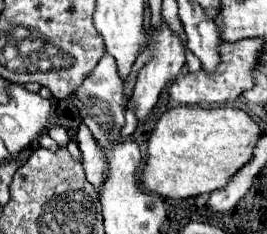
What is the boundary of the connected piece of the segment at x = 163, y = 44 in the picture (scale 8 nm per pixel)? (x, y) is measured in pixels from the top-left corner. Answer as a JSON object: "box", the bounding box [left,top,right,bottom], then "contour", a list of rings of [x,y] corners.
{"box":[128,25,186,125],"contour":[[[162,25],[160,29],[156,29],[156,35],[150,37],[150,41],[156,43],[154,57],[140,69],[134,91],[132,91],[132,97],[128,101],[128,107],[134,111],[134,115],[138,119],[138,125],[144,125],[148,121],[148,117],[152,117],[152,111],[158,103],[158,97],[160,97],[162,89],[166,87],[166,77],[178,77],[182,73],[184,63],[186,63],[184,61],[184,49],[182,49],[178,37],[168,29],[168,25]]]}

